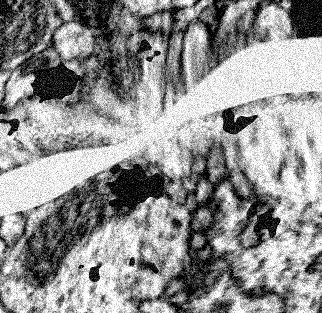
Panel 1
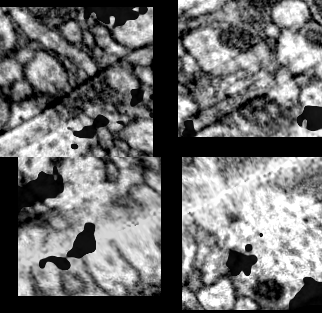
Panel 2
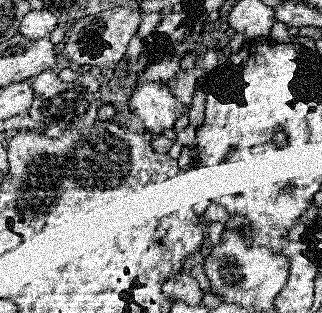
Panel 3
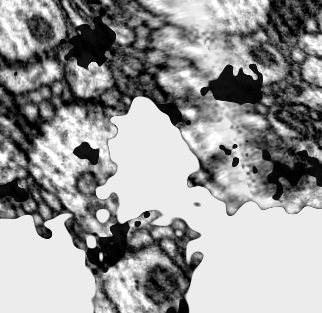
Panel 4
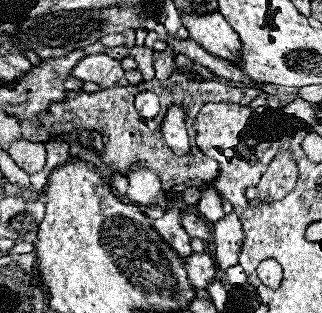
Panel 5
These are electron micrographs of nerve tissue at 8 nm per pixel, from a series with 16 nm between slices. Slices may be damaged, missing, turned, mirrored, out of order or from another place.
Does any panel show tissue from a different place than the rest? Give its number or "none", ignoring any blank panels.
5

